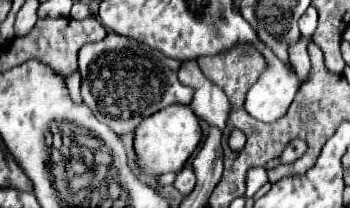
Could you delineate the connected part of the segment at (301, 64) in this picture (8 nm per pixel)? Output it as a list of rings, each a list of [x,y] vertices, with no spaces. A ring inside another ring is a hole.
[[[299,36],[299,42],[289,46],[289,62],[295,66],[295,72],[299,76],[299,80],[303,82],[309,74],[309,54],[307,54],[307,44],[309,44],[309,38],[305,36]]]

